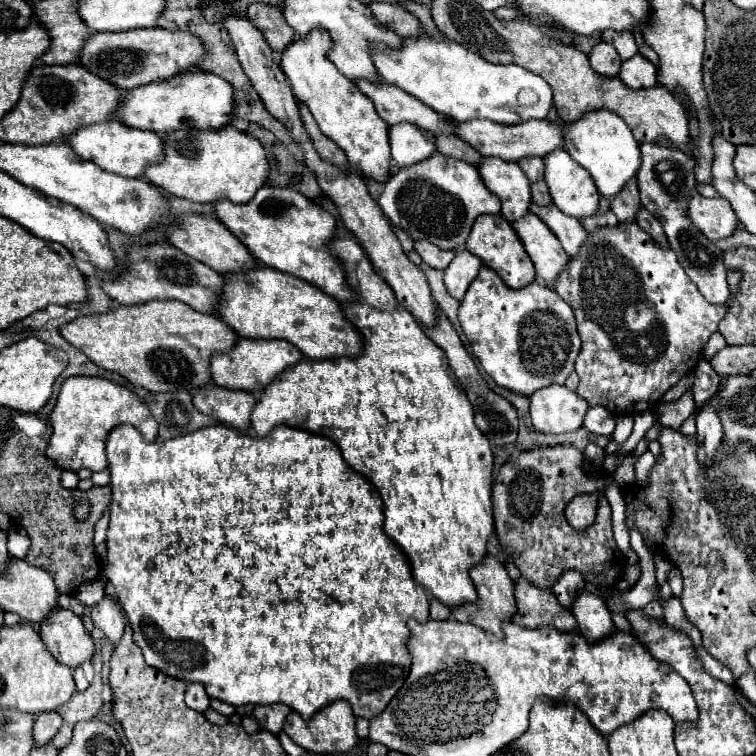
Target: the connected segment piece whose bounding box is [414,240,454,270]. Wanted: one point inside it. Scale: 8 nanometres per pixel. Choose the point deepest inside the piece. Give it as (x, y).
(436, 257)

